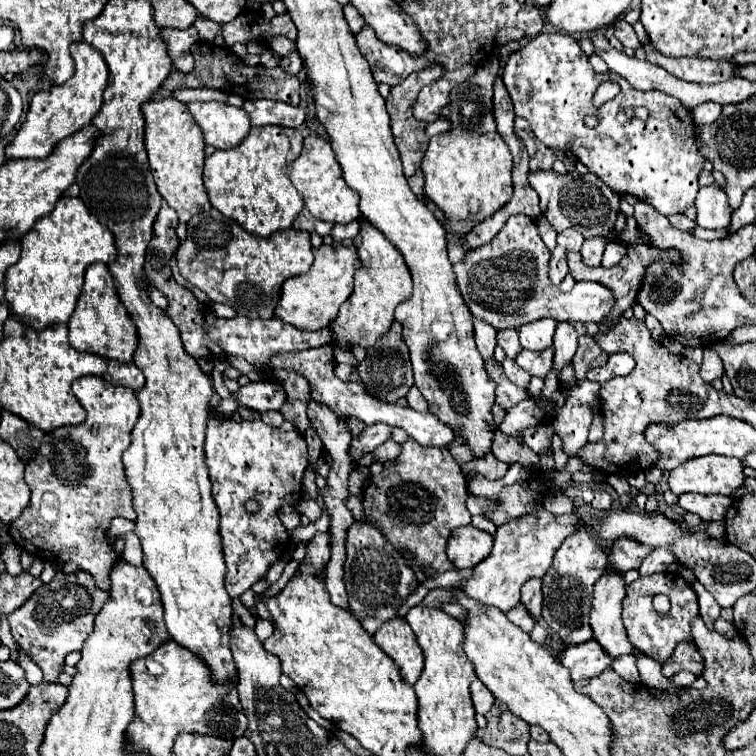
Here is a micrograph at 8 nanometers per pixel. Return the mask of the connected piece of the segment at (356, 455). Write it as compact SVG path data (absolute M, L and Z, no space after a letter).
M387 424L367 426L365 432L359 436L359 440L351 442L351 456L353 456L353 460L361 460L363 454L373 452L377 446L381 446L389 438L391 438L391 426L387 426Z

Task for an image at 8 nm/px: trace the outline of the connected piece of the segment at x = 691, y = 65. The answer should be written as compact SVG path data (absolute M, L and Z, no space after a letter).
M640 21L634 23L632 27L640 42L642 42L643 48L645 48L647 60L657 64L657 66L661 66L661 68L665 68L667 72L671 72L679 80L699 82L699 84L717 84L717 82L733 78L735 64L725 62L725 60L705 60L705 58L687 58L687 56L683 56L683 58L663 56L651 44Z

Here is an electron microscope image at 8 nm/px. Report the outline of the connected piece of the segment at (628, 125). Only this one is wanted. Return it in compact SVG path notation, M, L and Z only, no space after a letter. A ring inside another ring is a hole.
M543 32L531 38L527 44L521 44L517 52L513 52L503 68L503 82L505 88L515 104L515 114L525 118L531 124L535 136L553 150L571 150L579 162L583 162L589 172L599 176L613 192L617 194L633 194L639 200L651 204L663 216L683 214L685 208L693 206L695 196L699 192L697 176L703 170L705 158L699 154L695 144L695 128L691 112L673 96L665 92L641 92L635 90L629 82L615 74L597 74L591 64L589 56L579 48L577 38L563 34L563 32ZM603 80L615 80L621 86L619 96L611 98L603 106L593 106L593 94ZM643 106L649 110L649 120L643 122L635 118L635 108ZM587 114L597 114L599 124L597 128L587 128L583 118Z

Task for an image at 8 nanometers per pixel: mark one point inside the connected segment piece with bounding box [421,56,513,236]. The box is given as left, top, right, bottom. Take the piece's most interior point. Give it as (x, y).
(467, 171)

